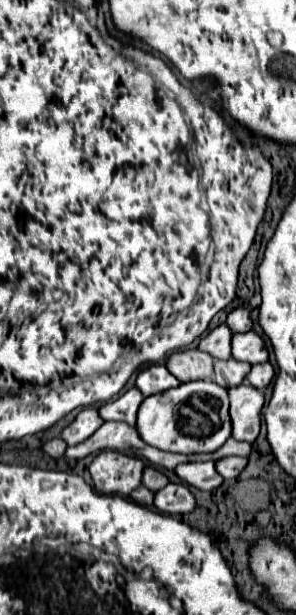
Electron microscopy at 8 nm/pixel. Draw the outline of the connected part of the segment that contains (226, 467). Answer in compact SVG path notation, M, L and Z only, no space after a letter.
M227 456L227 458L215 462L215 470L217 470L223 478L237 478L239 472L245 468L245 464L247 464L247 458Z

